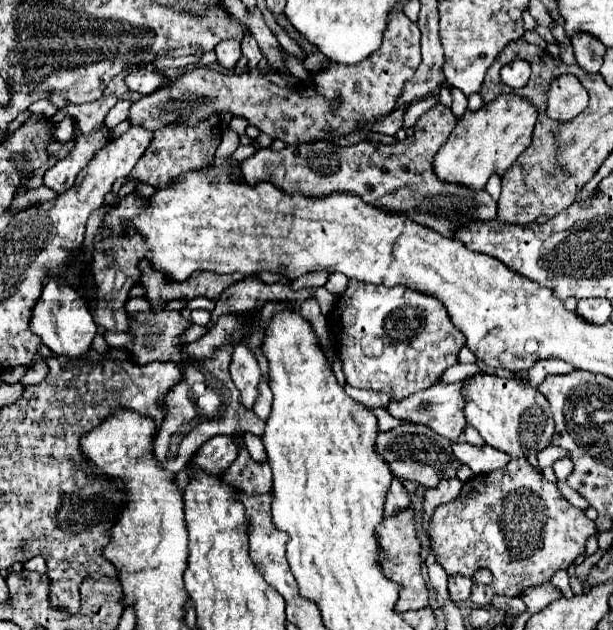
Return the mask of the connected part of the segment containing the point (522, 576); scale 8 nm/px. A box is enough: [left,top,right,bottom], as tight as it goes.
[429,459,595,607]

